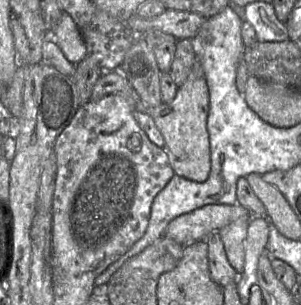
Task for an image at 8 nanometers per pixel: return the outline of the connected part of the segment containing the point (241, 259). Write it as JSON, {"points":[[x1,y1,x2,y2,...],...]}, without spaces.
{"points":[[252,214,244,215,223,227,219,233,231,266,240,274,245,264,245,240]]}

